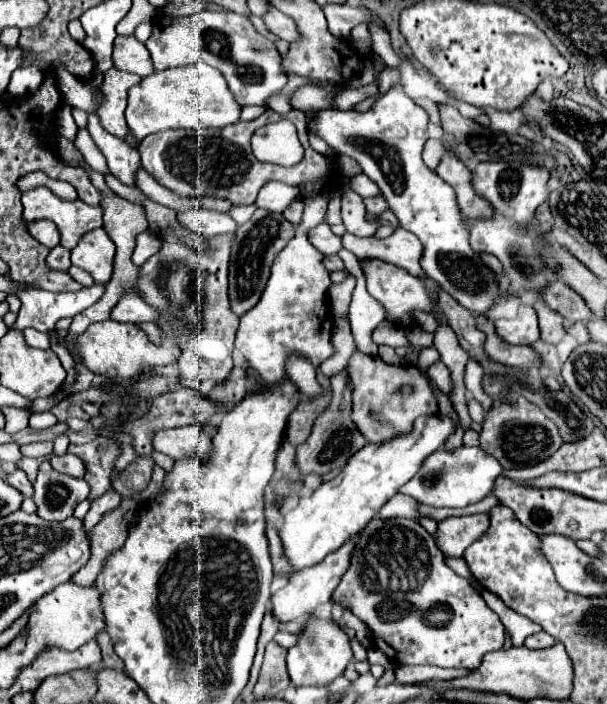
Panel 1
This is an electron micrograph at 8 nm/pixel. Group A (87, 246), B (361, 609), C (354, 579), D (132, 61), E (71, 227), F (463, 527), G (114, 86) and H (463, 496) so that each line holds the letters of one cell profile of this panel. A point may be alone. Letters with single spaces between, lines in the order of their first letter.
A
B C
D
E
F
G
H

